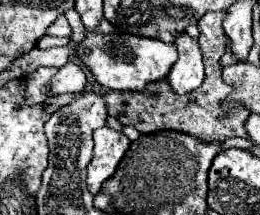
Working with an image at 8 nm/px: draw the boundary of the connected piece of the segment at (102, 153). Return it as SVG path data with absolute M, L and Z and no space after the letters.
M101 127L99 131L95 131L93 139L95 153L87 167L87 189L97 195L101 193L103 183L115 175L115 167L121 163L125 151L129 149L129 139L109 127Z

